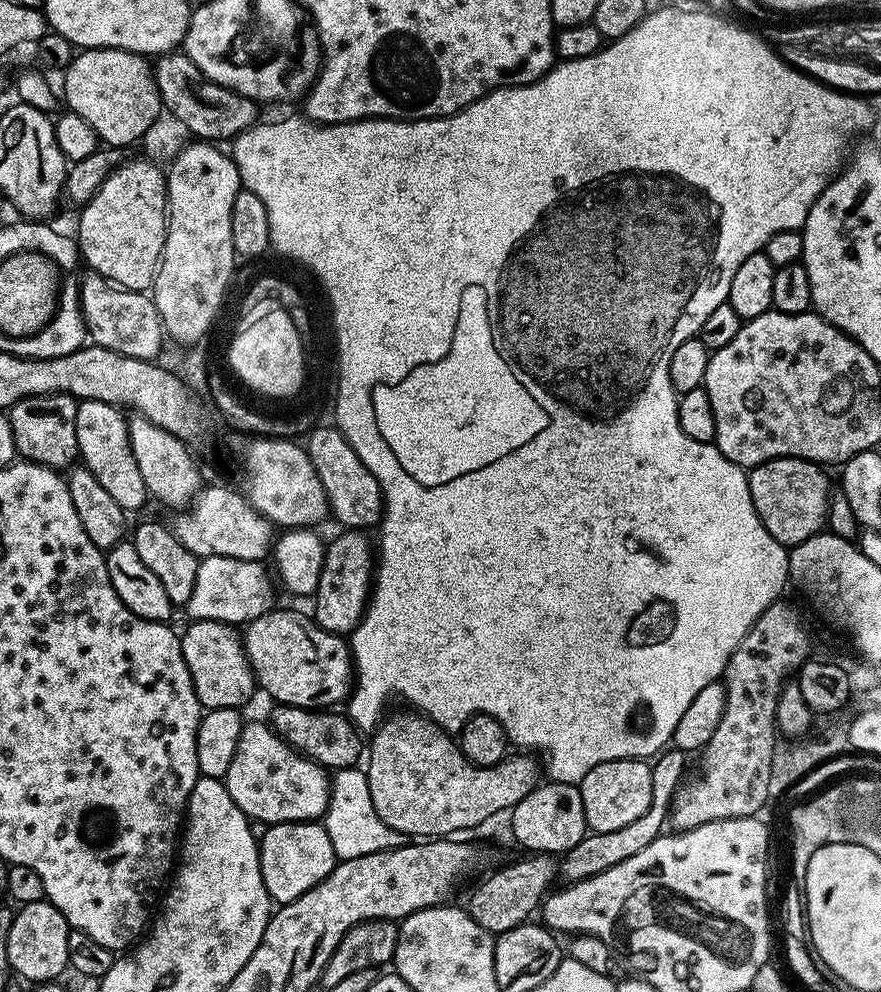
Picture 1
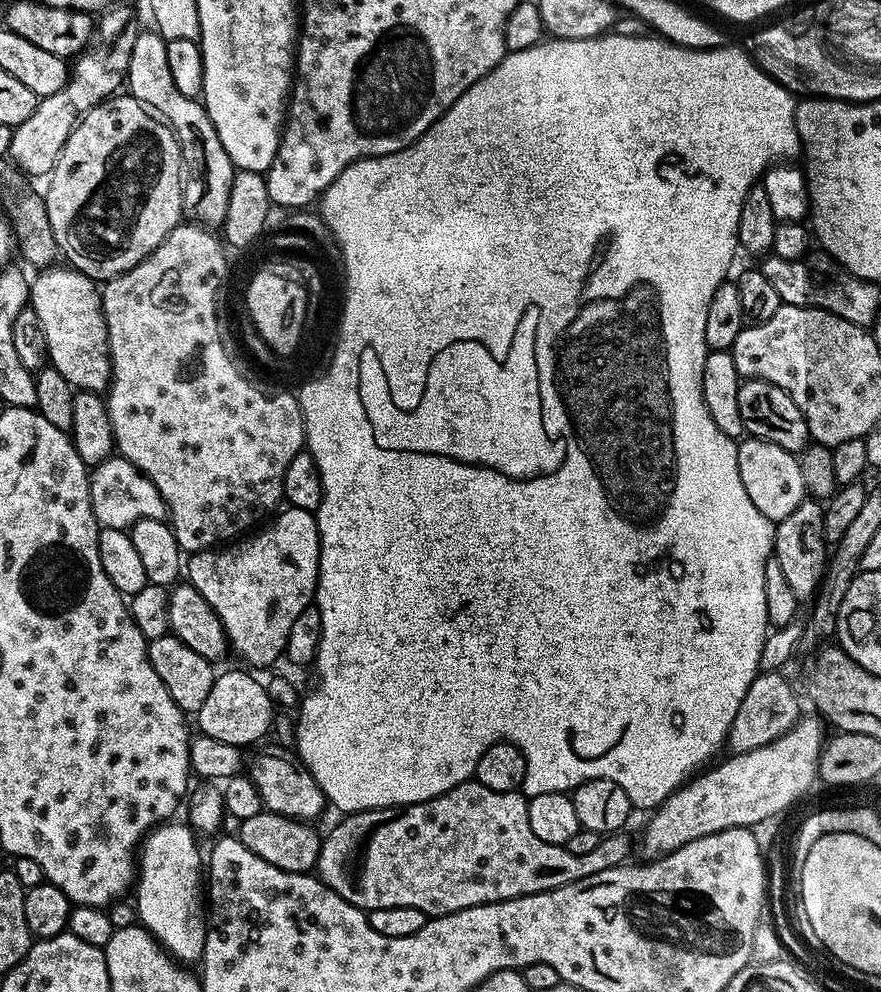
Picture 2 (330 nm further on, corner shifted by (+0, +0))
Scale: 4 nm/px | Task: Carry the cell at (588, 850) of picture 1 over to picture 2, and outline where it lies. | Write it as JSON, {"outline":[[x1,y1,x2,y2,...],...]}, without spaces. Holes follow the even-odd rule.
{"outline":[[781,671,757,673,746,696,742,698,734,721,731,722,731,729,726,741,729,753,733,755,749,753,750,750,758,749,759,746,768,745,797,723,802,714,800,702,791,684,783,676]]}

